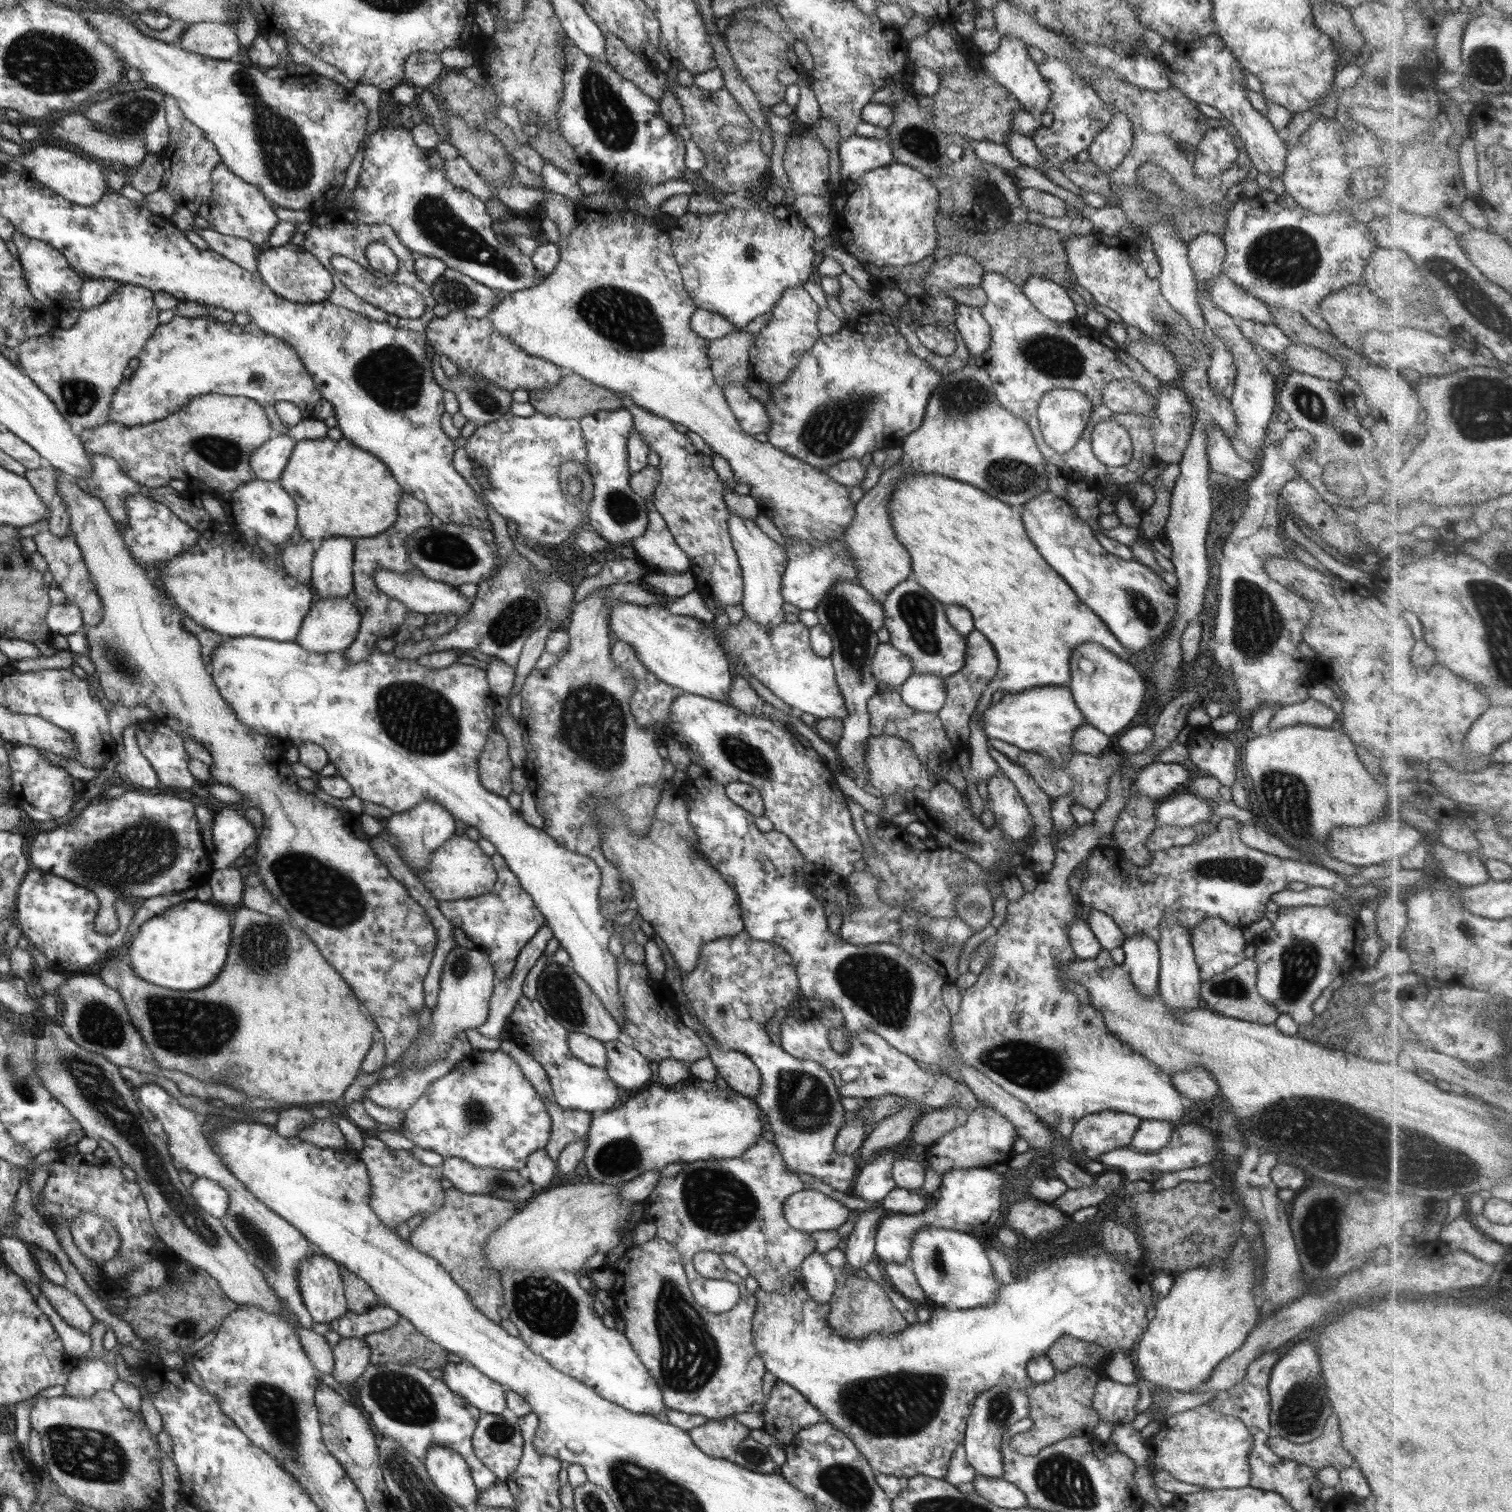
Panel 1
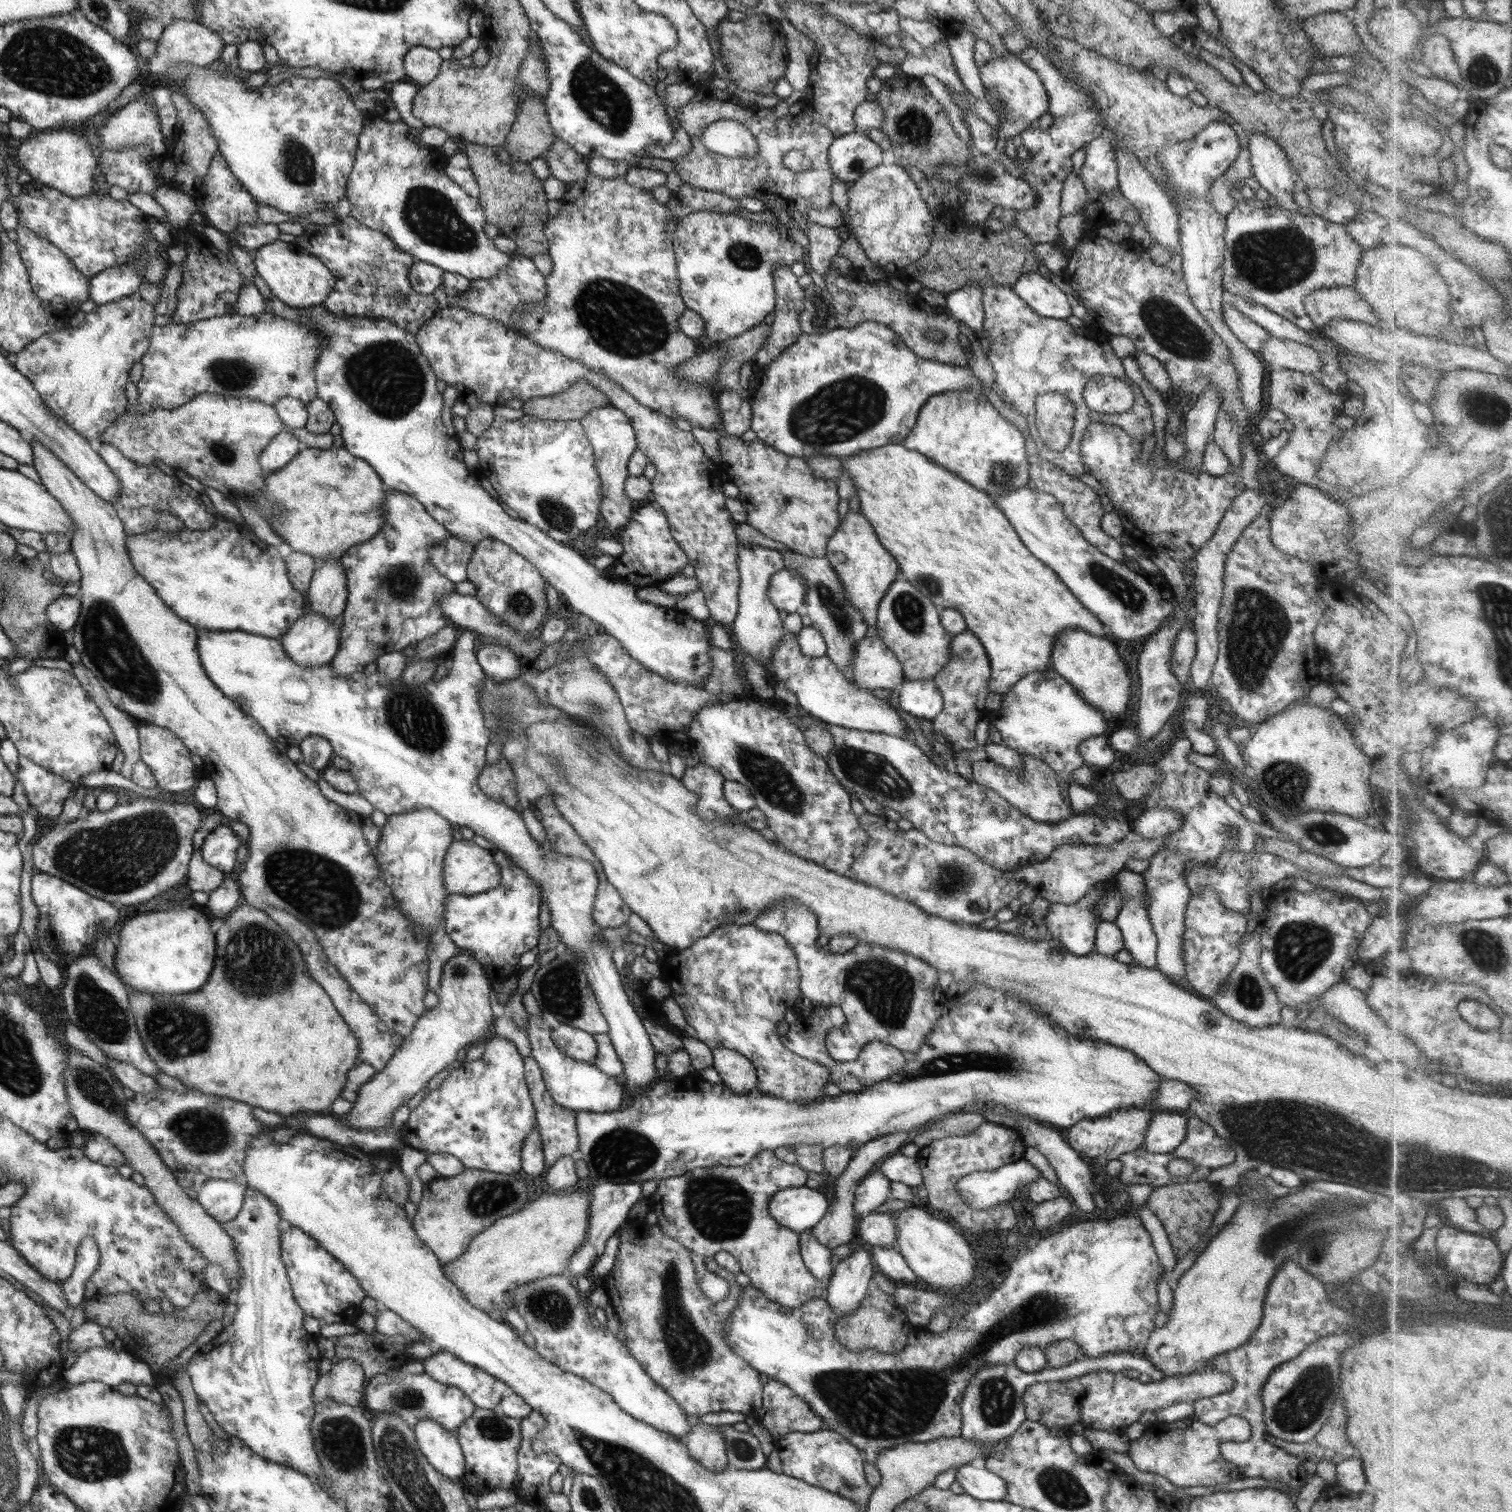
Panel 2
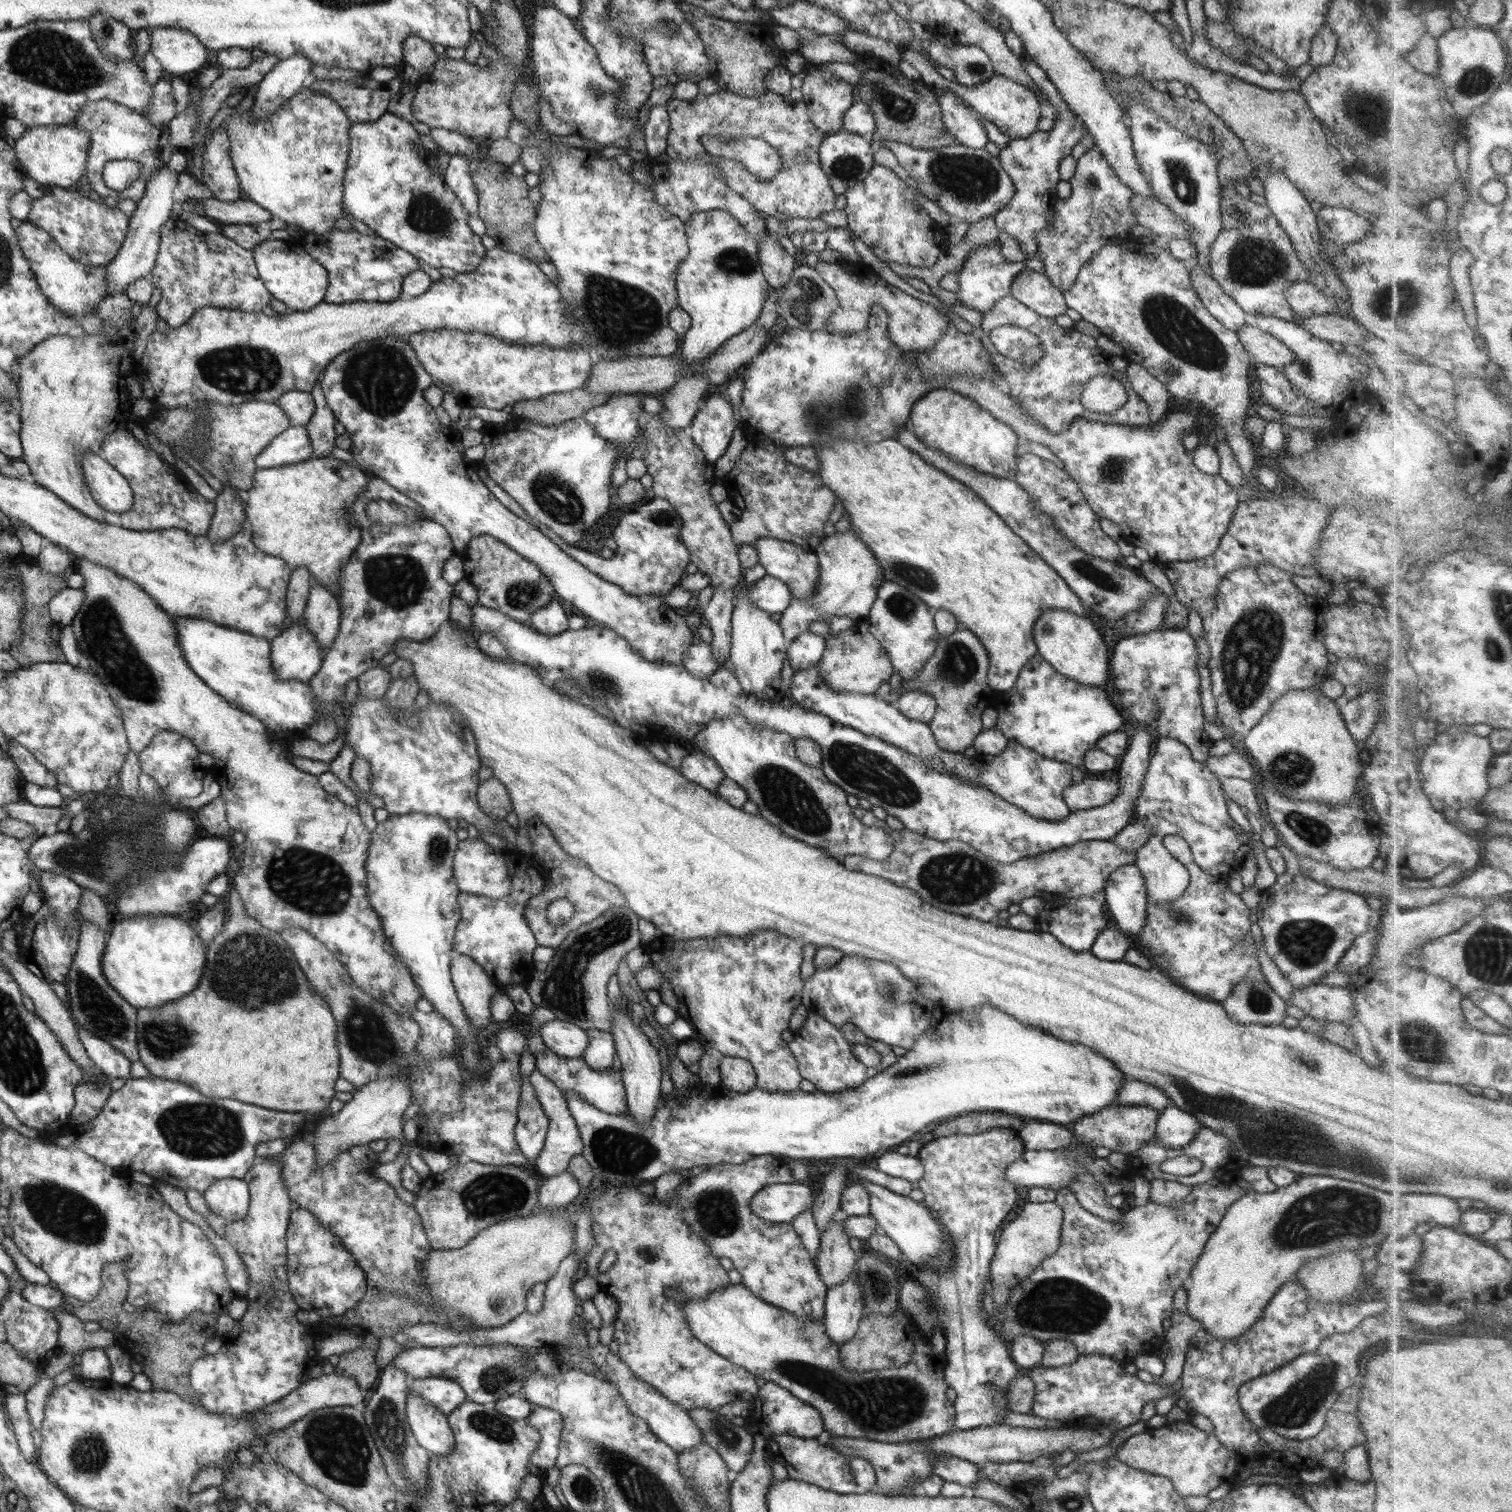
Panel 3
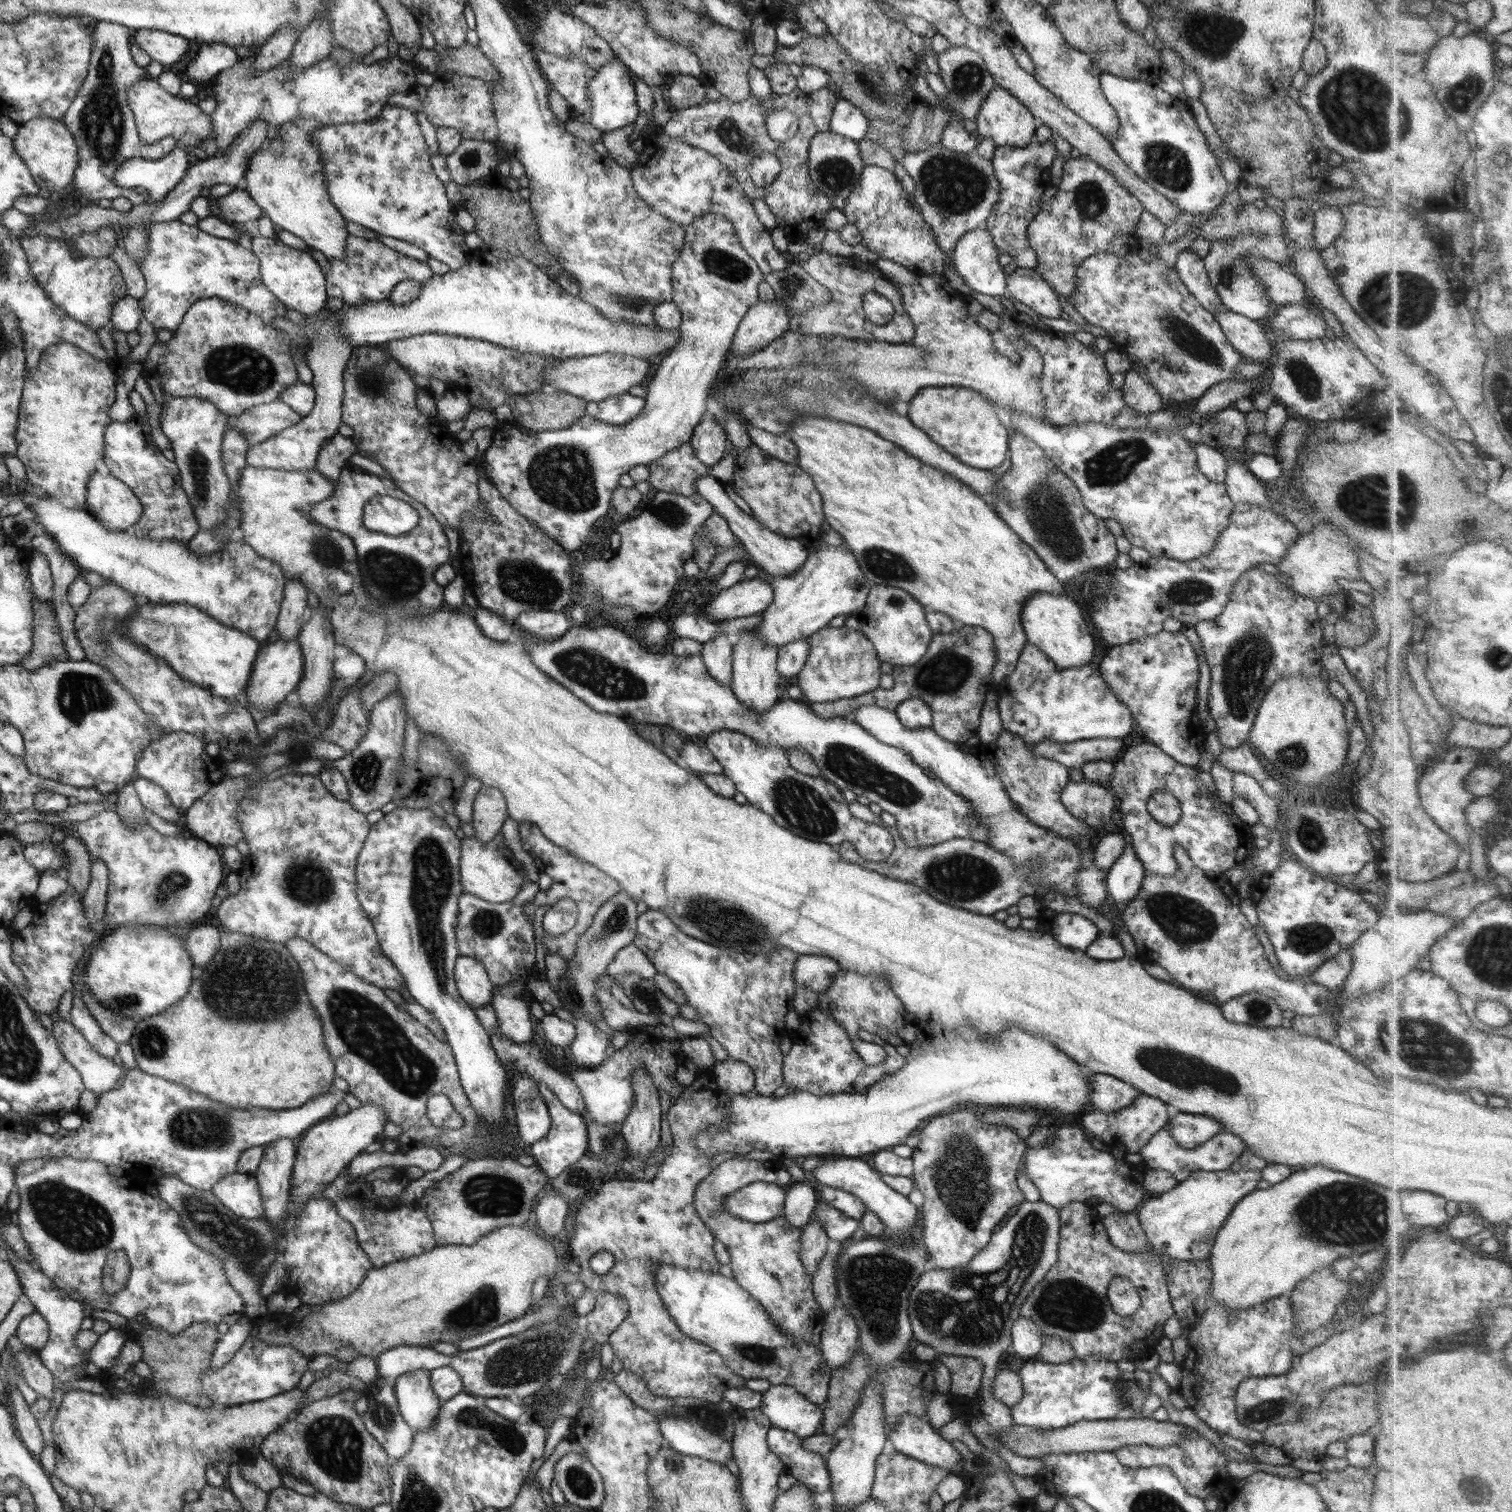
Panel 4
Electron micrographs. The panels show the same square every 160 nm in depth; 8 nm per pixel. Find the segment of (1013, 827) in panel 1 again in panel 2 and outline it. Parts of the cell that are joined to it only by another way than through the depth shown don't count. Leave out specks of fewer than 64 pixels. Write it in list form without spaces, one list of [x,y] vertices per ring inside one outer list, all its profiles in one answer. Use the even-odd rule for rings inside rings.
[[[1024,755],[1022,762],[1025,773],[1019,775],[992,760],[976,761],[972,764],[973,778],[978,784],[995,790],[1004,800],[1036,822],[1057,823],[1072,816],[1074,811],[1064,802],[1057,772],[1039,758]]]

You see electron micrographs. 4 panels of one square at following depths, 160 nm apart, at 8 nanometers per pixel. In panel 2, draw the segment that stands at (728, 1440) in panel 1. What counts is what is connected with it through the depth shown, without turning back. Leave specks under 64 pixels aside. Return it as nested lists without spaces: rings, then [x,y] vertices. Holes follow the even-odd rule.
[[[706,1423],[695,1424],[684,1437],[688,1453],[706,1470],[720,1472],[729,1465],[726,1455],[726,1441],[722,1439],[722,1432]]]

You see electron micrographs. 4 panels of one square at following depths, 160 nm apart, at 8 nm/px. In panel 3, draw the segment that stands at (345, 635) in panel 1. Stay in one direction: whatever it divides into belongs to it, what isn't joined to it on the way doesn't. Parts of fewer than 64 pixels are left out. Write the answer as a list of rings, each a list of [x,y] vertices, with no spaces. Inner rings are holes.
[[[303,622],[292,623],[280,635],[269,639],[277,677],[307,682],[324,662],[324,648]]]

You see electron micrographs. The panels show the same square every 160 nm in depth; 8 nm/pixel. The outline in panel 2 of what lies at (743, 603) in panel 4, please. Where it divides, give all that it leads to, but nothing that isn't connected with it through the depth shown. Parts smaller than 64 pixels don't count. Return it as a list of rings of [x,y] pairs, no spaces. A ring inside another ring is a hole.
[[[784,568],[771,576],[767,595],[778,610],[800,614],[805,592],[804,579],[793,570]]]

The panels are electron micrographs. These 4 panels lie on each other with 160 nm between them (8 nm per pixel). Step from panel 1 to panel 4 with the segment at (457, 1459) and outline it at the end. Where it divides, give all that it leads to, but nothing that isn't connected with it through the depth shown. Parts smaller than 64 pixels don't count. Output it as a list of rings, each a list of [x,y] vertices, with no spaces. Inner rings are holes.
[[[426,1369],[408,1372],[396,1379],[394,1393],[399,1414],[414,1432],[429,1431],[441,1414],[440,1397],[433,1392],[432,1378]]]

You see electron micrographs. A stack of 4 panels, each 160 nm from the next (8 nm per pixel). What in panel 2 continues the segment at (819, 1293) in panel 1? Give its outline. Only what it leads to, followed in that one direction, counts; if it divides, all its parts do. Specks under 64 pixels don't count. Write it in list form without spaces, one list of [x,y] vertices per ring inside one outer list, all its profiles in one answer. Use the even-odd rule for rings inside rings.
[[[811,1230],[799,1233],[799,1251],[806,1268],[820,1282],[825,1284],[822,1298],[825,1298],[826,1284],[833,1273],[832,1251],[818,1242],[818,1239],[811,1233]]]

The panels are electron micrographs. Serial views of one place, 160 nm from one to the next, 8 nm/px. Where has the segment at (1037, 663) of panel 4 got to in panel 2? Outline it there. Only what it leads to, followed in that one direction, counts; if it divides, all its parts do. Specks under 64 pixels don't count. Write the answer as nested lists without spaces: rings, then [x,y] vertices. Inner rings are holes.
[[[1054,669],[1023,676],[1014,684],[1011,692],[1002,694],[1001,707],[991,722],[1000,731],[1003,744],[1008,748],[1022,756],[1039,758],[1057,772],[1064,802],[1068,806],[1071,774],[1085,765],[1078,750],[1079,744],[1090,737],[1108,735],[1109,731],[1109,719],[1103,712],[1079,696],[1074,686]]]

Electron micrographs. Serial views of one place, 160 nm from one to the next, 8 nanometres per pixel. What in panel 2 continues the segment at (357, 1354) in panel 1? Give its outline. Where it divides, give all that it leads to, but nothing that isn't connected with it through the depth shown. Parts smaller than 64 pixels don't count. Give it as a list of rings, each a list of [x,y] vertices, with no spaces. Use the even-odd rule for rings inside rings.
[[[343,1358],[334,1360],[330,1372],[321,1375],[321,1380],[314,1388],[314,1402],[330,1399],[354,1407],[362,1406],[365,1401],[365,1370],[356,1360]]]

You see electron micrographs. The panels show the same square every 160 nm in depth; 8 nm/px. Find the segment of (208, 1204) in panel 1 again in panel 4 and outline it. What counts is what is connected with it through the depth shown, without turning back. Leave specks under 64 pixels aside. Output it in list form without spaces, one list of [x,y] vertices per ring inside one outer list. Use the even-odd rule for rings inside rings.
[[[234,1172],[220,1180],[211,1191],[236,1216],[260,1219],[265,1214],[264,1197],[252,1174]]]

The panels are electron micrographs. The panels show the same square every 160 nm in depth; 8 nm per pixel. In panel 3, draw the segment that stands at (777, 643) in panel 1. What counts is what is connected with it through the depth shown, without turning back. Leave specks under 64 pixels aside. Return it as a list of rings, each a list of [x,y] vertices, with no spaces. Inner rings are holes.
[[[819,662],[814,664],[812,668],[794,672],[792,686],[787,691],[787,695],[806,710],[819,712],[840,724],[866,733],[866,736],[876,736],[888,744],[893,744],[910,754],[920,757],[922,760],[928,760],[932,756],[936,756],[936,758],[940,758],[944,762],[948,773],[962,780],[981,784],[977,767],[979,763],[978,759],[968,759],[963,752],[955,753],[940,748],[928,723],[910,720],[910,717],[904,716],[897,709],[896,705],[891,705],[888,700],[883,700],[876,695],[840,693],[834,691],[834,689],[830,689],[828,684],[821,679]]]

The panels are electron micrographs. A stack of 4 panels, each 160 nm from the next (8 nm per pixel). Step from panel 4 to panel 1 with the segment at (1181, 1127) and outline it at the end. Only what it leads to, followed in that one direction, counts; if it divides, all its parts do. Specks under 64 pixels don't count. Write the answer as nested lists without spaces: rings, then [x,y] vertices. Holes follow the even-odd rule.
[[[1141,1119],[1128,1148],[1141,1153],[1160,1152],[1170,1142],[1174,1127],[1175,1124],[1168,1121]]]

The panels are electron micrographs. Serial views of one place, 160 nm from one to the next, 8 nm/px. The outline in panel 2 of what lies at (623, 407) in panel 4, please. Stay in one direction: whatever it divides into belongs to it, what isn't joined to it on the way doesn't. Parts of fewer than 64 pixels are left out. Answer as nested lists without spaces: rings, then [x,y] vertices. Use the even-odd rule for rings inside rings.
[[[611,404],[592,409],[579,422],[594,450],[595,465],[600,476],[600,490],[603,493],[599,508],[600,521],[604,520],[605,526],[610,526],[610,530],[615,530],[618,534],[632,520],[633,510],[637,508],[637,502],[628,497],[625,492],[625,481],[629,476],[627,464],[637,450],[634,428],[626,414]]]

